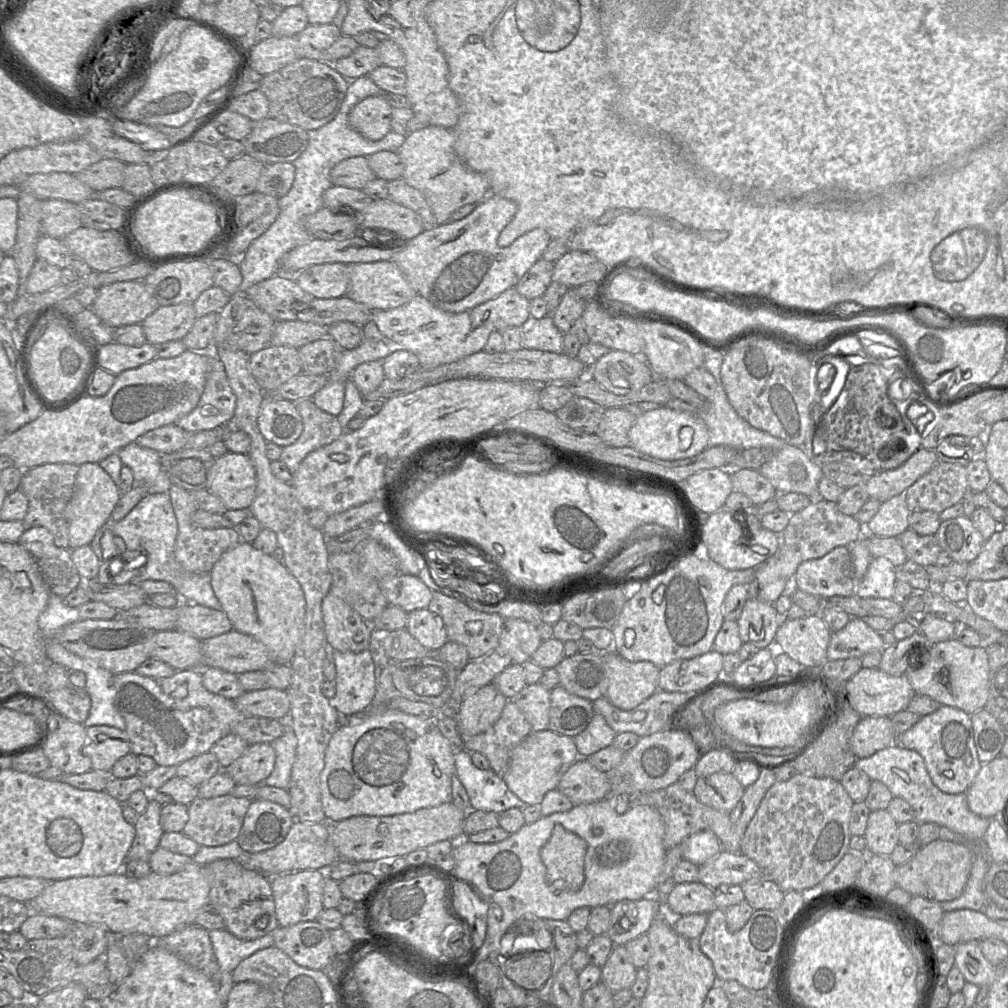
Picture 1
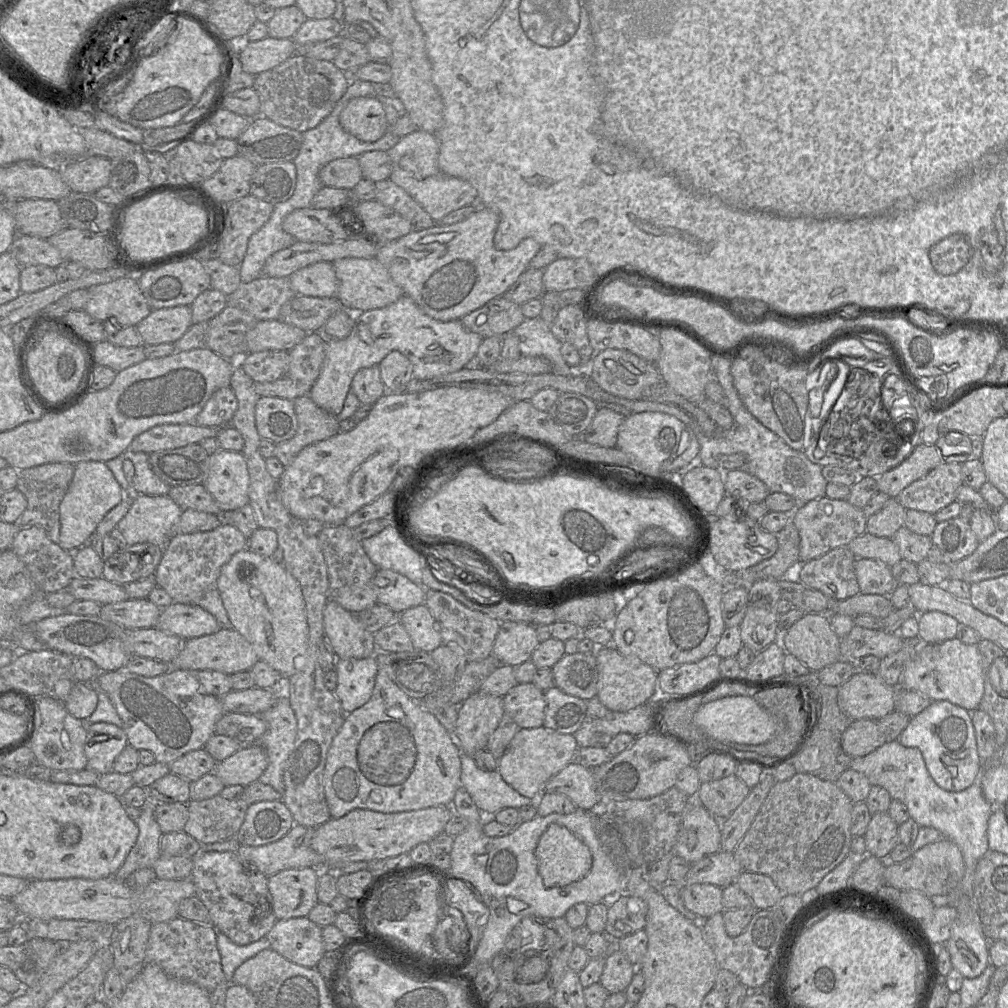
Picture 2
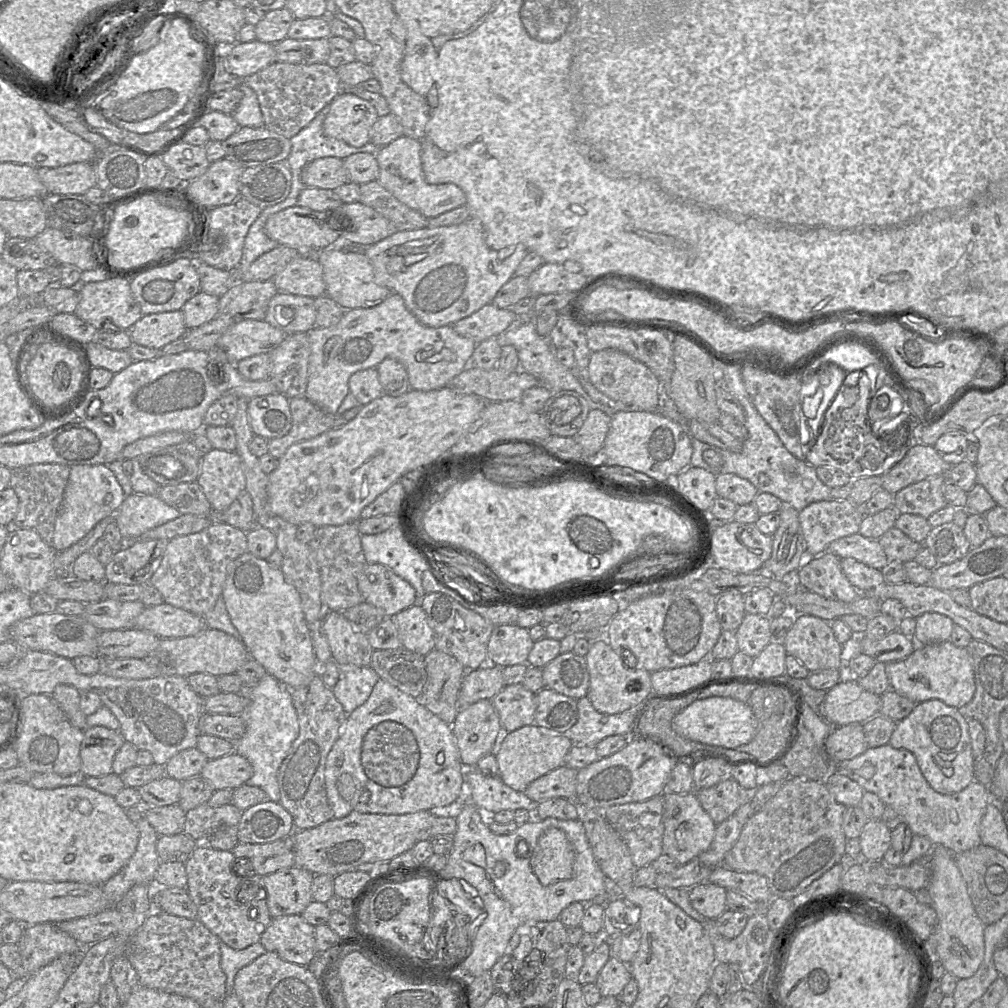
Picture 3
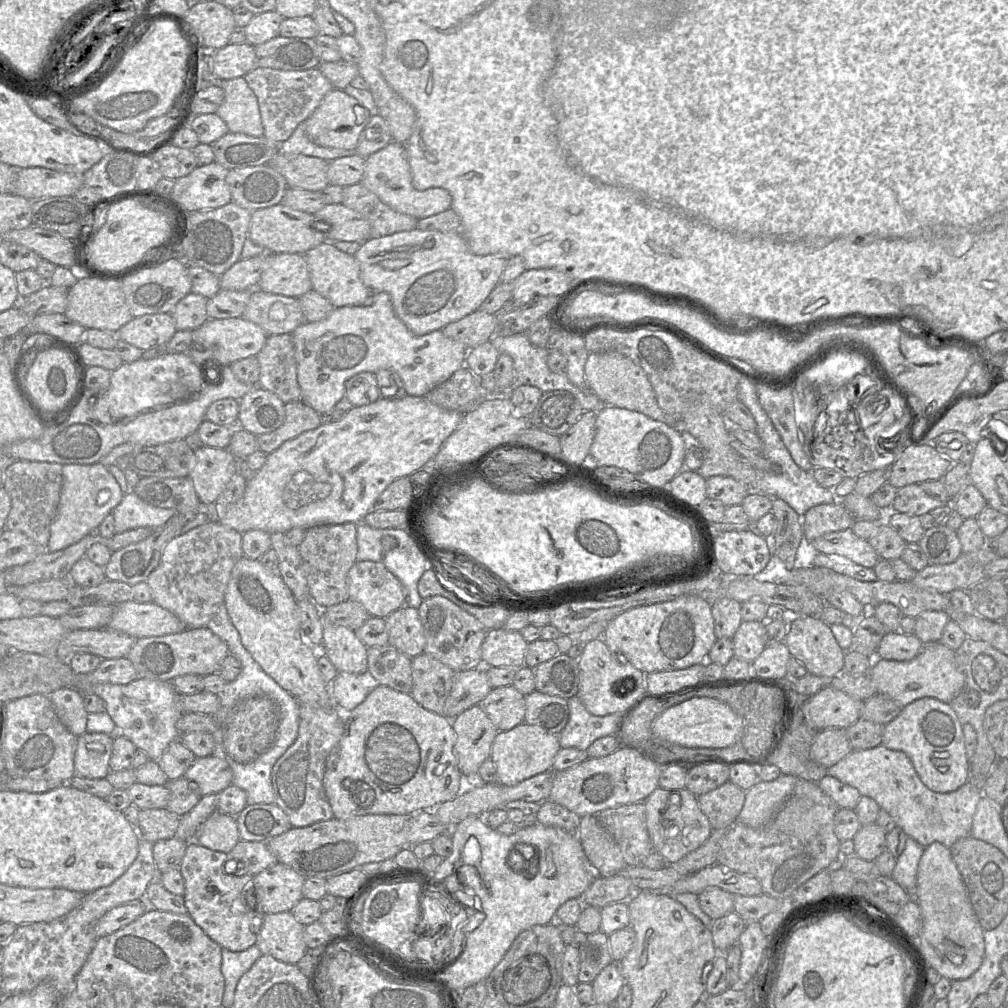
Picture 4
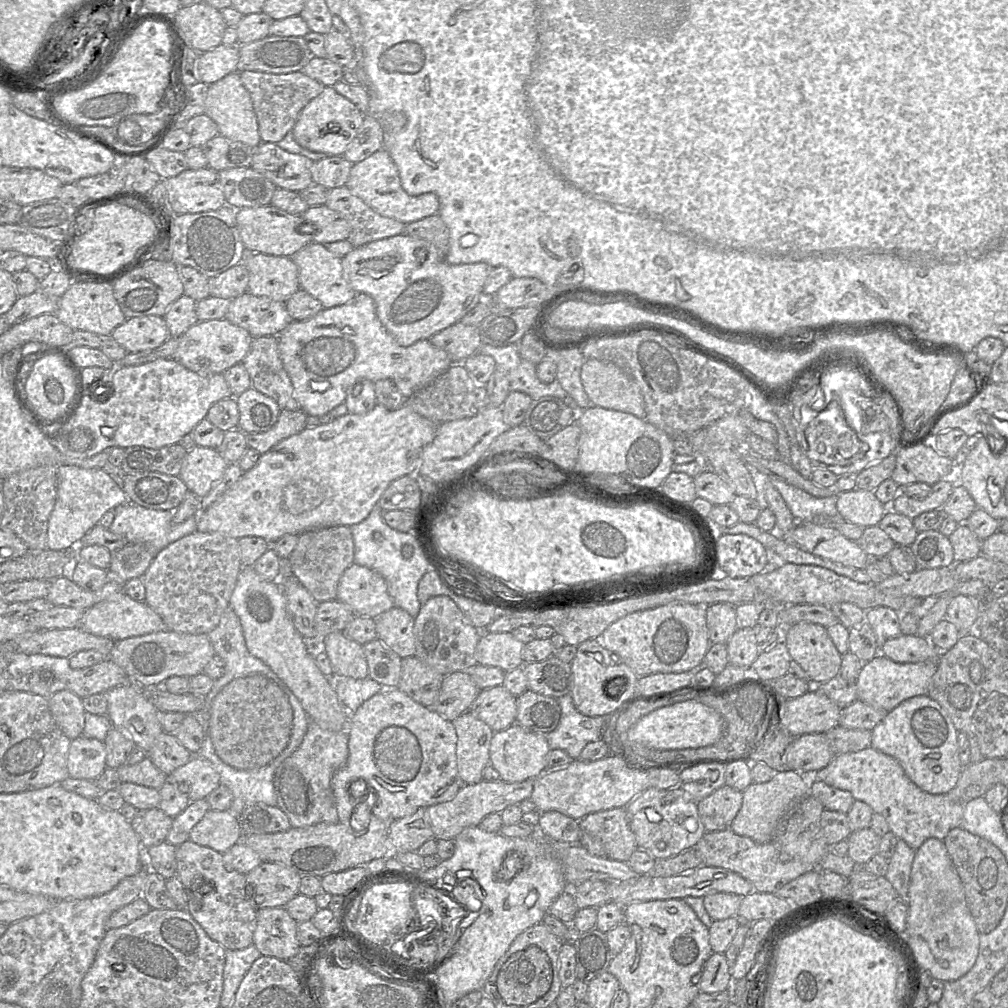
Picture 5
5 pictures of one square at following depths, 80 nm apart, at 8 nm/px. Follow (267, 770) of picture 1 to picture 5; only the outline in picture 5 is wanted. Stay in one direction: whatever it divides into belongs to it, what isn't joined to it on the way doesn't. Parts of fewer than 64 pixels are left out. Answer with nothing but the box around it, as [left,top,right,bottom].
[168,756,221,802]

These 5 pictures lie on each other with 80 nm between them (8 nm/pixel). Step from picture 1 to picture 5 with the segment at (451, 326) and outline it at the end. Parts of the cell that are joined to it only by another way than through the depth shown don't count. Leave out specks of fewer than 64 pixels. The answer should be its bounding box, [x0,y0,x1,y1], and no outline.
[278,293,453,416]

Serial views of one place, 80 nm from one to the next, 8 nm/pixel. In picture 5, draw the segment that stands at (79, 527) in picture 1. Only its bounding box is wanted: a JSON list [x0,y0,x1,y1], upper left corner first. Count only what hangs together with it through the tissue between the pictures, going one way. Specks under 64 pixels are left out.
[47,465,128,549]

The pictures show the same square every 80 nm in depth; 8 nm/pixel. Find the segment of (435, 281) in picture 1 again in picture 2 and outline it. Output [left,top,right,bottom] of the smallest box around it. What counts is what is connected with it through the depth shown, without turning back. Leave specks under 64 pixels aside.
[375,205,542,322]

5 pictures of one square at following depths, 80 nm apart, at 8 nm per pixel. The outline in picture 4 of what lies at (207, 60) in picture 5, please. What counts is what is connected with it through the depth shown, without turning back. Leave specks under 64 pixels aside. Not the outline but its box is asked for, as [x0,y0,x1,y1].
[207,43,257,79]

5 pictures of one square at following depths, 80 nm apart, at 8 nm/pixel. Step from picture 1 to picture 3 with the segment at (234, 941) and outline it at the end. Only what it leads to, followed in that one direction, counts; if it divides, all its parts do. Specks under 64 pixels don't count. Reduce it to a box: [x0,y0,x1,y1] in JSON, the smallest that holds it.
[220,940,267,994]

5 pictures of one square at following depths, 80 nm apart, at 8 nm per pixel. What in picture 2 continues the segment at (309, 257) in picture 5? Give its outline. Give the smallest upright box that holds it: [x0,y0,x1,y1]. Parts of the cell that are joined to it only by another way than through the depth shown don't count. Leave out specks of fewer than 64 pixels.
[333,258,404,313]

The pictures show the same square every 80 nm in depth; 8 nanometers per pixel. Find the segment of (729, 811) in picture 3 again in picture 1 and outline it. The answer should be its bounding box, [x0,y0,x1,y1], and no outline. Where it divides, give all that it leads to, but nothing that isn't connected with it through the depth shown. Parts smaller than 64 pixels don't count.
[693,772,745,813]

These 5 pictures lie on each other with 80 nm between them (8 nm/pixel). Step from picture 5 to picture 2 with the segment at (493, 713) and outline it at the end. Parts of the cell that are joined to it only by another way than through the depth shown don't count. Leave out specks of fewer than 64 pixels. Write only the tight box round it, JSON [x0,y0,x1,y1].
[502,683,546,728]

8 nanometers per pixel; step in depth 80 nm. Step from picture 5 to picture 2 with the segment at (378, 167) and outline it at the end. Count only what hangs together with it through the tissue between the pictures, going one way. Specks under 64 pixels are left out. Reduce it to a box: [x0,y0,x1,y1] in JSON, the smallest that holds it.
[386,130,477,223]

